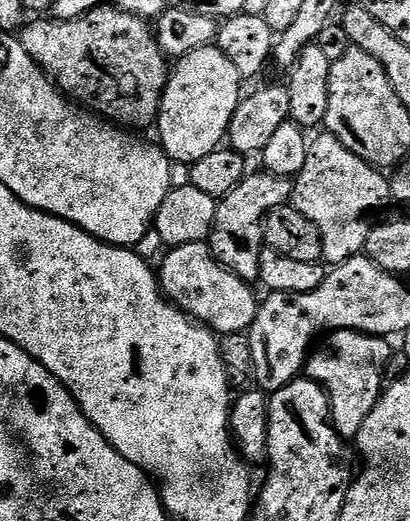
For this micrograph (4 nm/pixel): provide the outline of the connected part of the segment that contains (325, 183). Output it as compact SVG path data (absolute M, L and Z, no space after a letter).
M320 132L319 138L312 140L307 147L305 155L305 167L293 178L290 204L294 205L305 219L309 219L319 229L321 243L323 244L323 261L328 266L334 267L345 263L350 257L358 257L367 248L367 240L373 228L373 221L367 216L378 209L386 207L392 200L391 183L388 174L384 170L365 163L349 147L345 147L332 133Z

